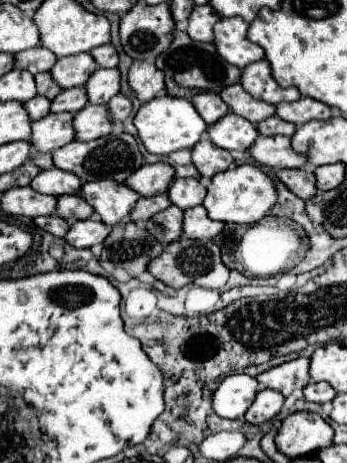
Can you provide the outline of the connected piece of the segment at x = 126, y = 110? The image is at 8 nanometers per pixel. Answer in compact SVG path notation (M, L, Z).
M118 93L118 95L114 95L108 101L108 109L110 109L112 121L120 123L120 121L124 121L132 113L132 101L124 93Z

